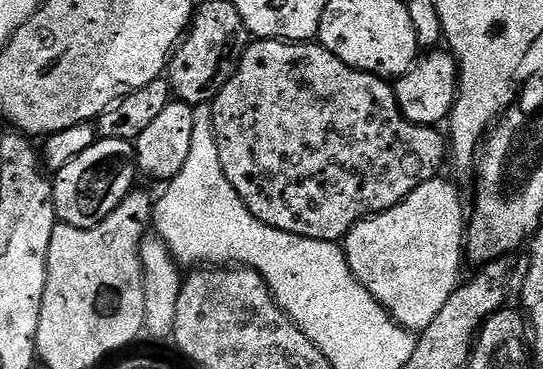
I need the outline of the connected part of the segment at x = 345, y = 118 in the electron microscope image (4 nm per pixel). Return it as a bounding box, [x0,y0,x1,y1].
[212,38,448,243]

